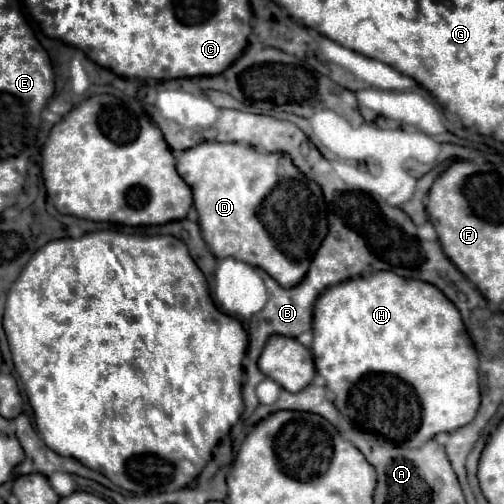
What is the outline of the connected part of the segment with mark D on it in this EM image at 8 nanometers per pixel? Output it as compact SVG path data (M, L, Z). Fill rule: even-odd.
M203 142L195 148L181 152L181 156L177 158L177 172L193 190L193 206L199 214L201 234L215 258L231 256L249 262L251 266L259 266L269 276L279 280L279 284L283 284L285 288L287 284L297 284L305 276L307 266L291 262L279 248L275 248L273 240L257 218L257 208L261 200L281 180L303 178L303 174L291 164L289 156L265 154L241 144ZM249 196L253 196L251 204Z

